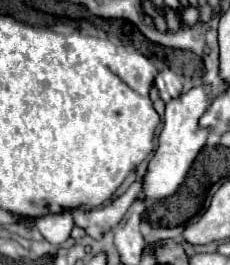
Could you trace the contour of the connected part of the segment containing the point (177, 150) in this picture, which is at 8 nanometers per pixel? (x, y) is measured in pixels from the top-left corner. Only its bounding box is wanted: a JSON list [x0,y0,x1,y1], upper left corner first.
[142,86,210,200]

